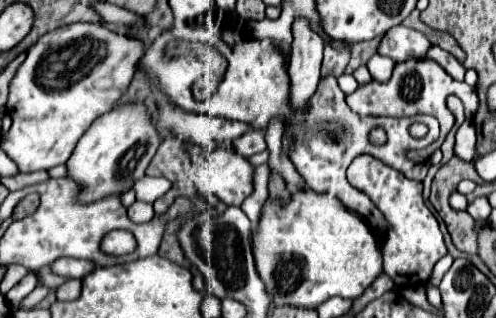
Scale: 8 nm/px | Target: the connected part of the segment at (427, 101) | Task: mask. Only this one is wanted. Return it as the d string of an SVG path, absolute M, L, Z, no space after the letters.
M409 59L409 61L401 61L395 63L393 75L387 83L379 83L379 81L369 81L365 85L359 85L351 95L347 95L347 103L349 107L359 113L359 115L375 115L375 117L409 117L409 115L417 115L417 113L427 113L437 117L437 121L441 123L441 135L439 139L421 149L421 151L409 151L409 159L417 161L417 163L425 163L431 153L441 147L441 143L445 141L445 135L451 131L453 127L453 115L445 105L445 99L449 95L457 95L463 105L467 107L467 115L471 117L479 105L477 101L477 93L475 87L467 85L467 83L459 83L453 81L453 77L449 77L445 73L445 69L441 69L441 65L429 61L429 59Z

